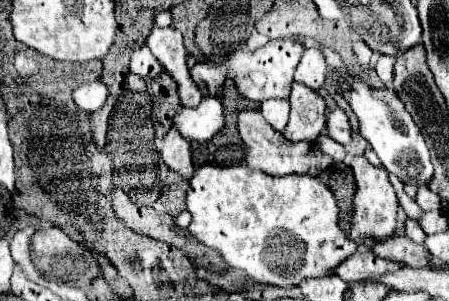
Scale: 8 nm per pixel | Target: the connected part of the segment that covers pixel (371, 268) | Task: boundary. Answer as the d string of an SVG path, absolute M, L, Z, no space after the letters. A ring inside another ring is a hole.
M357 251L353 253L353 257L347 257L347 261L343 261L337 267L337 277L341 277L345 283L351 281L365 281L369 277L375 275L385 275L391 271L397 271L401 265L393 263L393 261L385 261L381 257L377 257L373 251Z

